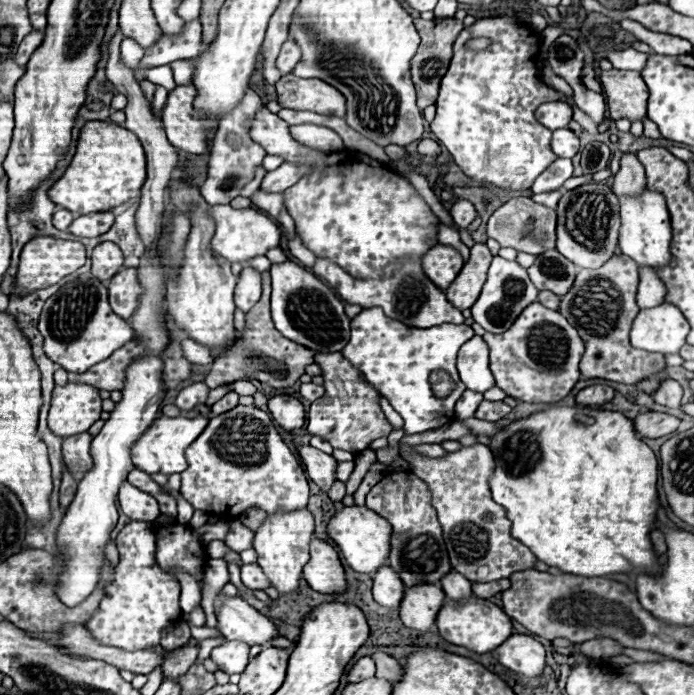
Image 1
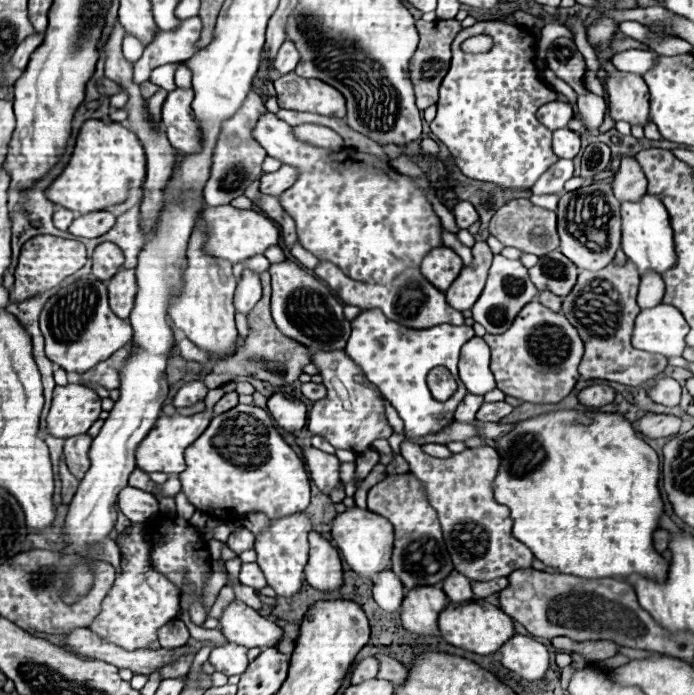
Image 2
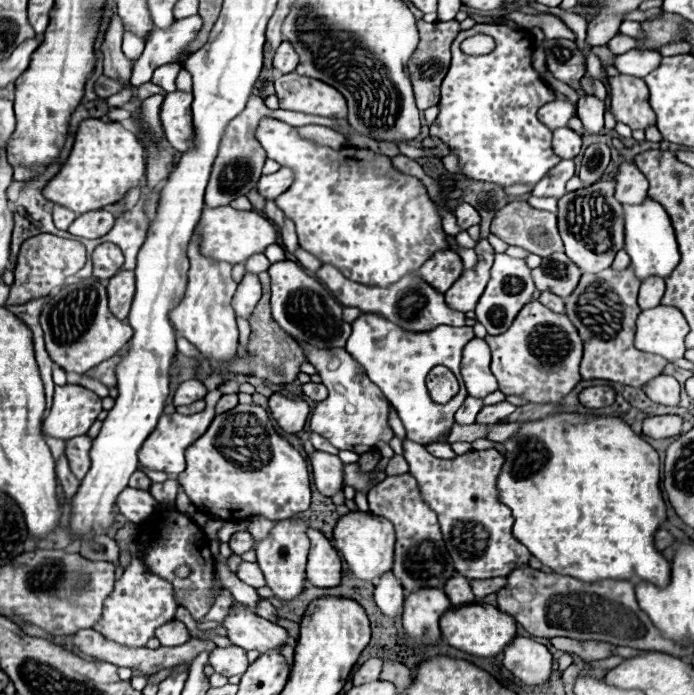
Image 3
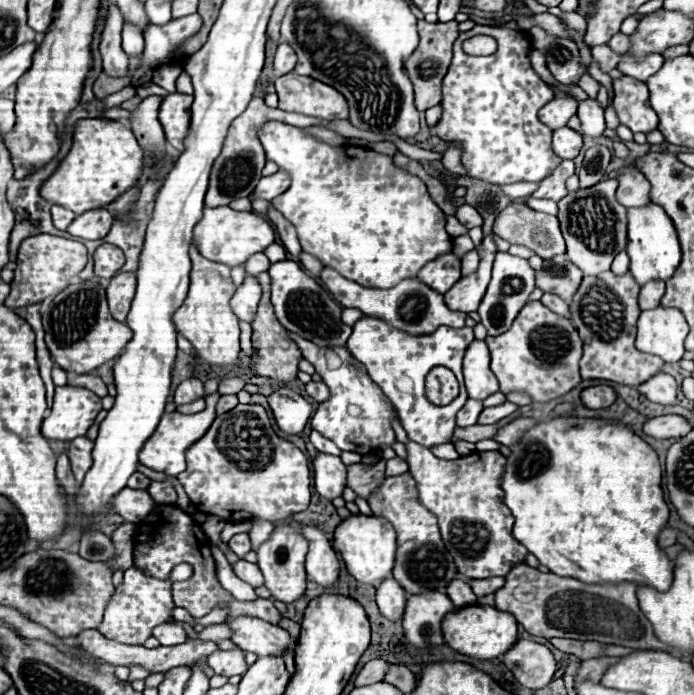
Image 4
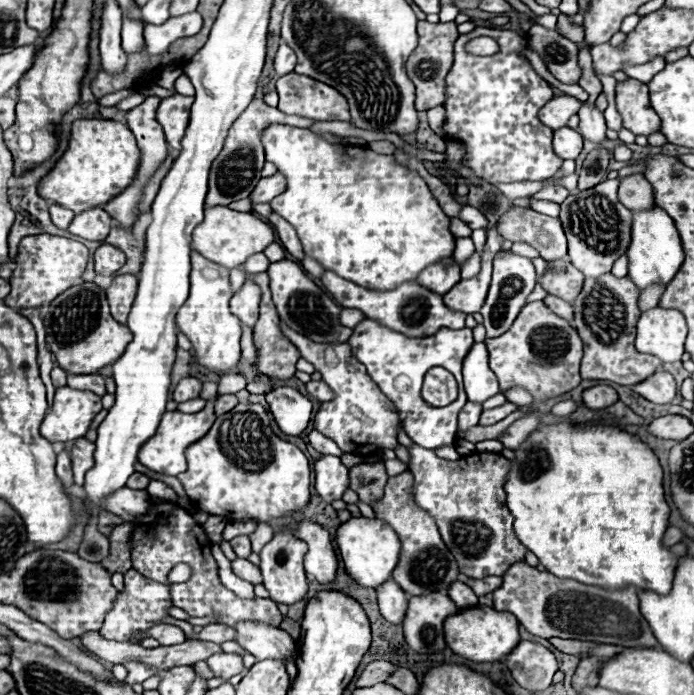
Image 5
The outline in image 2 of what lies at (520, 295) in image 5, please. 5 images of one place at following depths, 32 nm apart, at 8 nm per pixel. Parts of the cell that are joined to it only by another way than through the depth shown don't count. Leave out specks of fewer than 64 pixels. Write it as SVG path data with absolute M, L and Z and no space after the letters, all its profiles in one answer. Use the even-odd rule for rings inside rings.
M496 254L494 262L490 266L490 272L488 272L488 282L484 286L484 294L480 294L476 306L472 308L472 318L478 324L482 324L488 334L502 334L504 330L508 330L508 326L512 326L516 314L520 314L520 310L528 302L534 302L536 296L538 296L538 290L530 282L528 268L524 268L520 264L520 260L508 260L500 254Z

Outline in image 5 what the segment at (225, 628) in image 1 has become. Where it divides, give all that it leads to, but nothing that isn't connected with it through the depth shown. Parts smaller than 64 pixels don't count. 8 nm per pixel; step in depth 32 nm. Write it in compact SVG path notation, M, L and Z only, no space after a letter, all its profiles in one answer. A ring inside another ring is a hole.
M238 622L234 626L236 630L236 642L250 654L256 656L256 660L264 660L264 658L278 658L278 660L286 660L288 656L296 656L296 644L290 638L288 632L284 632L282 628L274 628L274 626L264 626L262 622Z

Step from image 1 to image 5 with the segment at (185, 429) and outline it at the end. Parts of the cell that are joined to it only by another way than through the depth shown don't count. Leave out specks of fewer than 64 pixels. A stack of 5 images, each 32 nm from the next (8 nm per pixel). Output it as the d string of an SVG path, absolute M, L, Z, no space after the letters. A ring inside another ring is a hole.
M210 398L206 402L206 408L196 412L194 416L190 414L182 414L178 410L174 412L166 412L160 420L160 426L156 430L156 434L152 438L148 438L148 442L144 442L144 446L140 448L138 452L138 460L140 464L144 464L146 468L154 470L154 472L162 472L162 474L168 474L168 476L178 476L180 472L186 470L186 458L184 458L184 450L200 440L212 426L212 422L216 420L216 414L214 414L214 402L216 398Z

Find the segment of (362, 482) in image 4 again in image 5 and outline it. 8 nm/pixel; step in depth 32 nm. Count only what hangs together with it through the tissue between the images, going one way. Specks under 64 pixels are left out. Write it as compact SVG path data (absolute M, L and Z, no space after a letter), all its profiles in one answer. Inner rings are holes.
M384 461L378 464L358 464L350 468L350 488L366 504L372 504L382 496L386 480L388 474L386 474Z

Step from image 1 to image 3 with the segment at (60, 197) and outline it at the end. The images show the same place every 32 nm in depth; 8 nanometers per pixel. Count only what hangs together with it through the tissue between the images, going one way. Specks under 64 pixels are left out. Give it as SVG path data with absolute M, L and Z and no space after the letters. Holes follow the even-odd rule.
M90 118L80 124L72 154L68 156L60 174L56 174L44 188L44 198L80 216L120 202L128 194L128 190L138 188L142 184L144 174L146 156L138 136L126 130L120 122L104 122Z

